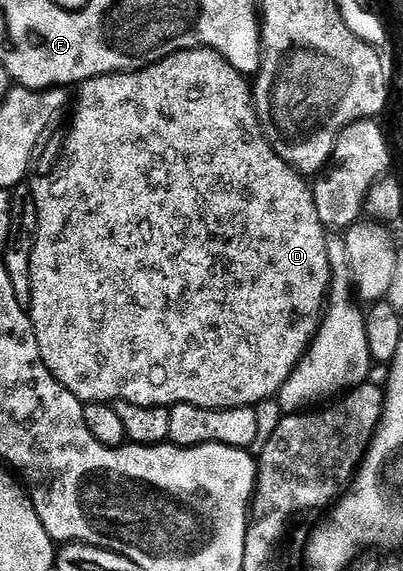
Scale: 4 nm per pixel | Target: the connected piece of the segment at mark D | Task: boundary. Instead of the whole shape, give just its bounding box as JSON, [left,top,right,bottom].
[28,49,332,409]

